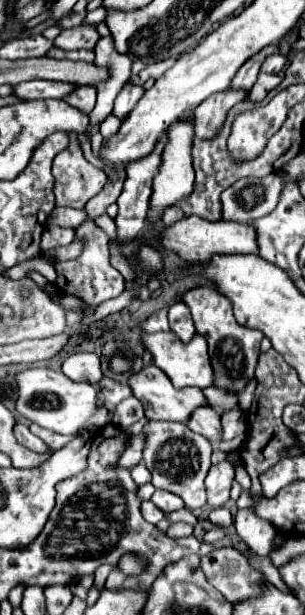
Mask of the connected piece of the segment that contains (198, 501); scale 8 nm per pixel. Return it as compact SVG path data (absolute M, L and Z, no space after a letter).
M147 422L145 432L147 440L143 450L143 462L147 470L153 474L153 486L181 496L189 510L205 508L207 490L203 480L211 466L211 442L207 442L205 436L191 432L181 422Z

